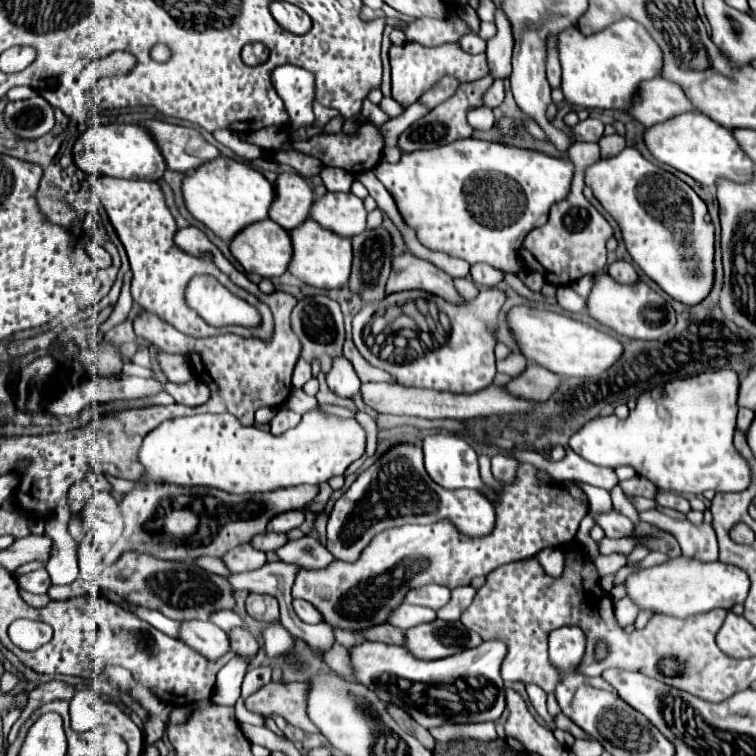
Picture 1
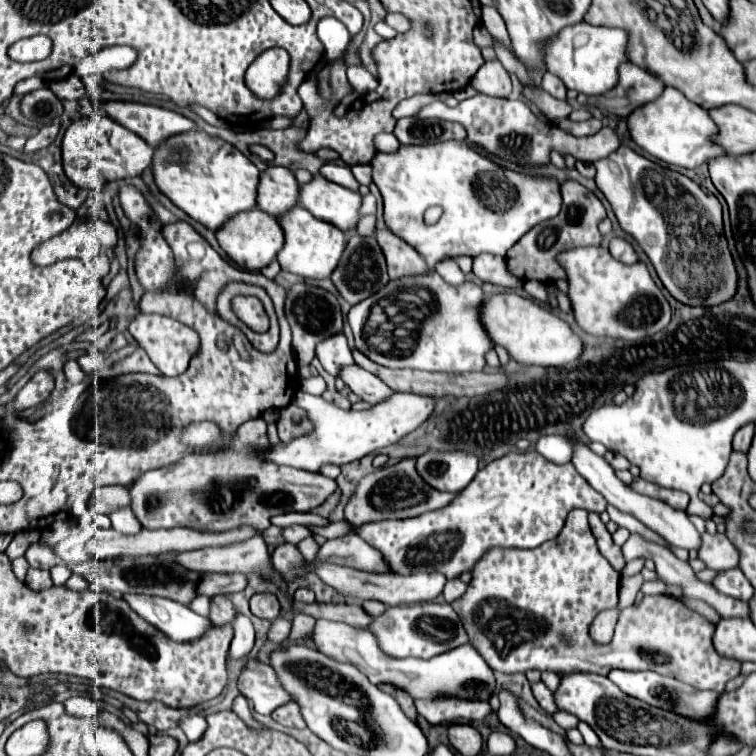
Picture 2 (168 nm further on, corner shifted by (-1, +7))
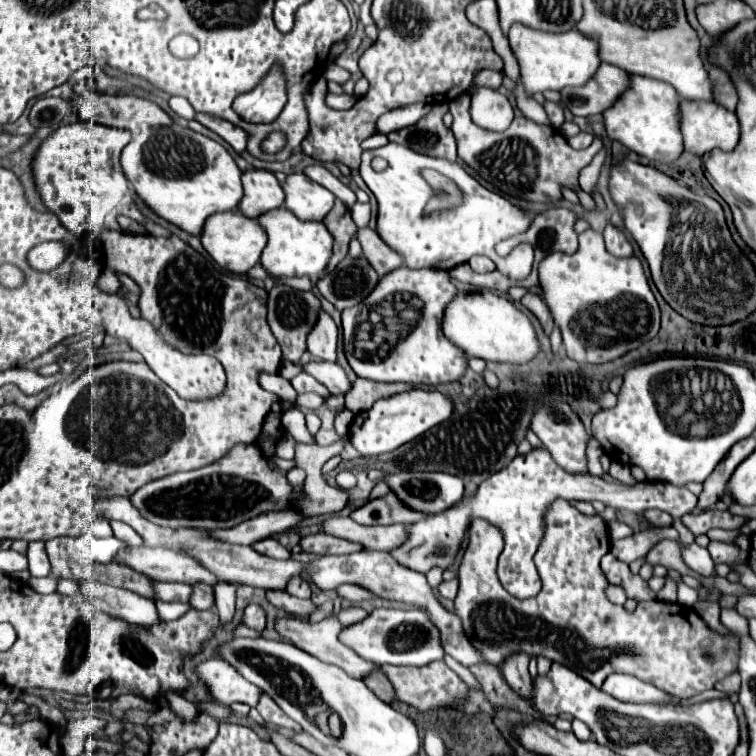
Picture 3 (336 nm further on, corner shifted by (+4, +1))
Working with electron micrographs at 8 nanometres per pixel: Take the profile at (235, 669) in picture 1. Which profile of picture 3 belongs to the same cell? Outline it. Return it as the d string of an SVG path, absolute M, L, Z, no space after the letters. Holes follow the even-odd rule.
M228 582L214 584L214 604L222 622L228 622L234 616L236 588L238 588L236 584L228 584Z

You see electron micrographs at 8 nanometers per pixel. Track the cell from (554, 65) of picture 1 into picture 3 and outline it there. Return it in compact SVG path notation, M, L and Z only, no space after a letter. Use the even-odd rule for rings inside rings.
M546 102L546 104L544 104L544 110L548 112L550 124L552 124L556 130L560 130L560 126L564 124L564 112L562 112L560 104L556 104L556 102Z

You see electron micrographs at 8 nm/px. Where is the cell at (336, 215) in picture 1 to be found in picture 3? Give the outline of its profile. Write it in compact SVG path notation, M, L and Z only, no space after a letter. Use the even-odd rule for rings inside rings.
M290 174L282 184L286 194L284 208L294 212L300 220L324 220L334 206L334 194L314 184L304 174Z

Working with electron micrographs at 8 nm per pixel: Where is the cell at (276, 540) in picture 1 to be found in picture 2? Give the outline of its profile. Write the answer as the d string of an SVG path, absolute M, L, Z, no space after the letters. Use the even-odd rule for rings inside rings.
M287 526L281 530L281 536L285 538L285 542L289 544L297 544L299 540L303 540L305 536L311 536L311 532L305 526Z

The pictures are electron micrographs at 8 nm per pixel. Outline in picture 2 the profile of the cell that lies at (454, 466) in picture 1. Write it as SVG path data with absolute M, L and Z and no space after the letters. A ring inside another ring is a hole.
M425 452L417 458L417 472L437 490L461 492L477 474L479 458L471 452Z

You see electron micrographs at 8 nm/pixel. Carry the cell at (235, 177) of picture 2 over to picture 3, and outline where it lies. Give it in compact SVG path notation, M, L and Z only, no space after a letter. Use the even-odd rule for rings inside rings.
M178 124L134 134L122 152L120 166L136 194L154 214L194 236L202 232L208 216L234 210L242 198L242 172L228 150L216 140Z

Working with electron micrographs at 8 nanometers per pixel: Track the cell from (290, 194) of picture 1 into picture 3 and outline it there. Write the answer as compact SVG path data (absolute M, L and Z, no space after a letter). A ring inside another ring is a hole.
M250 168L242 172L244 196L238 210L248 218L258 218L260 214L280 208L284 204L284 192L276 176L268 170Z

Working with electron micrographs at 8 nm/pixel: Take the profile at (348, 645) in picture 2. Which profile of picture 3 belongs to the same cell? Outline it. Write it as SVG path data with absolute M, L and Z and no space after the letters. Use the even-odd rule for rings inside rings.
M286 616L286 618L278 618L276 624L274 624L276 632L290 640L294 646L298 646L300 650L316 656L318 660L324 660L328 664L334 664L342 670L346 670L350 676L354 678L364 678L368 672L372 672L372 668L378 668L376 664L372 662L364 662L358 654L354 654L352 650L348 650L348 646L344 646L340 640L338 640L338 634L342 630L342 624L338 622L336 616L330 616L330 618L324 618L320 622L310 622L310 620L302 620L302 618L296 618L296 616Z

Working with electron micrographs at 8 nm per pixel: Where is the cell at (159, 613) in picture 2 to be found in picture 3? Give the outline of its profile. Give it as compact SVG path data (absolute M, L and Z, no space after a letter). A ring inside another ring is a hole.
M94 580L80 582L78 590L100 612L124 618L126 622L132 622L136 626L152 626L158 622L154 602L140 598L140 594L132 594L124 588L114 588Z

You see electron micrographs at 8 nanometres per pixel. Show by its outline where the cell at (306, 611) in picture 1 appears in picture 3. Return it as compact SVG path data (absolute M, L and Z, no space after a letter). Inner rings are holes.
M294 576L286 584L286 592L298 598L310 598L310 582L302 576Z

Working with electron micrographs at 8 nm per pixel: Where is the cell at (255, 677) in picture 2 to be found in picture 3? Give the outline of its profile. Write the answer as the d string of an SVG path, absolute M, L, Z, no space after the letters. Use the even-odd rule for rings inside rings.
M210 658L196 666L196 676L204 682L210 696L222 704L244 702L248 706L256 706L262 690L252 686L252 682L240 678L232 666L228 666L220 658Z

